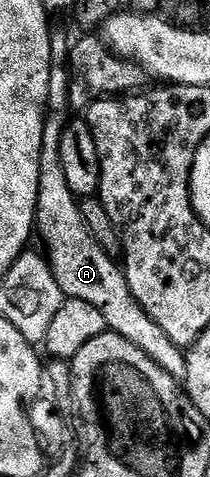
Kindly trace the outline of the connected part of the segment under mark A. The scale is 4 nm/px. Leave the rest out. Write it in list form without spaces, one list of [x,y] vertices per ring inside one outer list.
[[[52,32],[52,69],[50,70],[50,90],[48,106],[44,118],[44,137],[42,138],[42,154],[40,155],[40,177],[38,178],[38,206],[36,207],[35,235],[44,243],[43,255],[52,267],[58,286],[69,300],[90,302],[106,318],[109,329],[117,332],[126,342],[134,342],[138,350],[145,352],[166,374],[178,381],[186,377],[188,357],[185,349],[178,347],[146,310],[134,298],[130,286],[126,282],[121,265],[108,256],[106,250],[95,241],[80,209],[81,201],[72,193],[66,182],[66,173],[62,171],[62,134],[70,123],[70,73],[68,57],[70,55],[70,39],[64,32]]]

